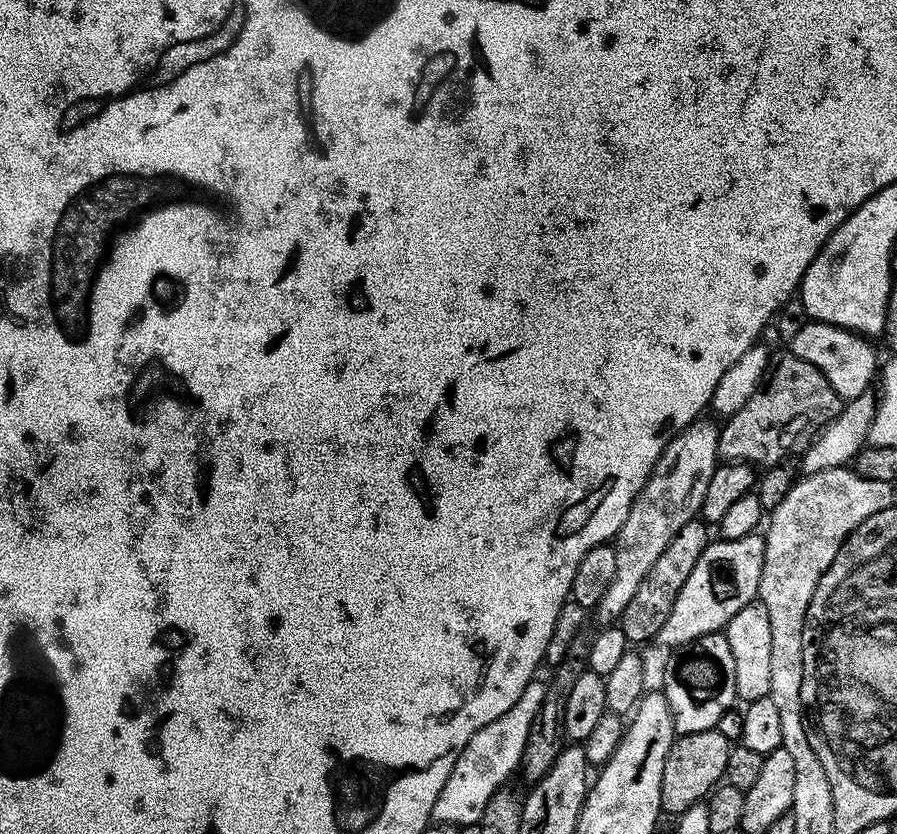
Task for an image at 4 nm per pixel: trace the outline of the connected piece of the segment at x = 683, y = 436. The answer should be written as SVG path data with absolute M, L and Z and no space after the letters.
M701 418L694 421L688 428L683 428L677 436L673 436L662 450L646 486L636 495L636 501L630 506L630 514L626 514L626 522L622 522L619 532L614 537L618 554L614 582L610 582L610 590L606 590L606 598L602 598L602 602L594 609L594 616L601 620L599 622L601 625L608 626L619 621L622 610L630 606L630 598L634 598L634 593L638 591L642 578L650 574L650 566L654 566L654 562L658 562L658 558L662 555L662 550L670 546L670 538L674 538L674 534L678 534L678 530L682 530L686 522L697 519L702 502L706 498L706 486L710 486L710 478L718 463L719 437L720 428L712 425L707 418Z

